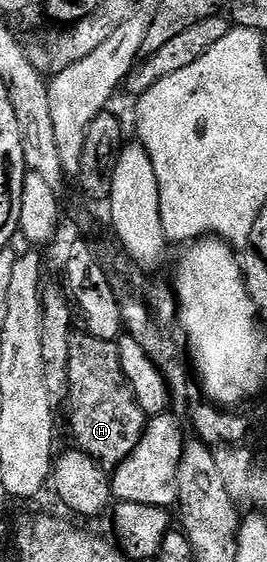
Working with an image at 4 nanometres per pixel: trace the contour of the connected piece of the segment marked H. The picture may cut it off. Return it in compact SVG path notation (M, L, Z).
M80 331L70 343L70 375L68 383L68 429L76 440L75 448L85 453L105 470L115 470L138 447L144 434L146 418L126 375L122 375L122 359L118 359L116 341L98 339L93 333Z

